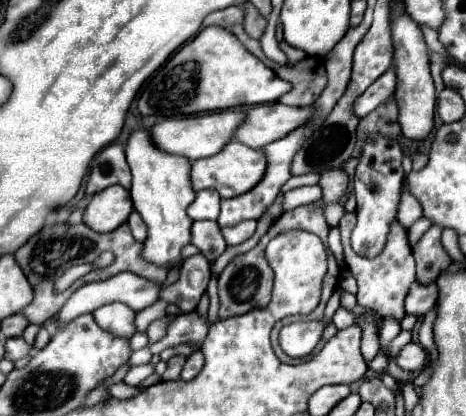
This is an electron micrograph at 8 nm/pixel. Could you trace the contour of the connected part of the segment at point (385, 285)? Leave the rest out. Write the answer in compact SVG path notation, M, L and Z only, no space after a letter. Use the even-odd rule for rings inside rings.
M356 211L354 213L344 213L344 217L340 219L340 235L342 235L342 247L346 253L346 265L350 267L352 275L358 281L358 303L370 309L380 309L382 317L392 317L396 321L402 321L406 311L404 311L404 299L408 293L410 283L416 279L416 271L414 271L414 257L412 257L412 249L408 243L408 231L394 221L388 233L388 241L384 245L384 251L376 257L360 257L352 251L350 247L350 233L356 225Z

